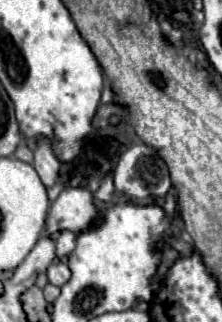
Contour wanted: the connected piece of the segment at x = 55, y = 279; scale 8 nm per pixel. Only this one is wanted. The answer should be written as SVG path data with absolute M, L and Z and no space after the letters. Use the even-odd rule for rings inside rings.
M56 262L48 268L48 280L54 286L64 286L70 278L70 268L64 262Z

